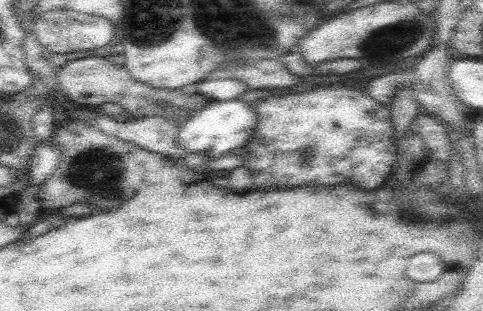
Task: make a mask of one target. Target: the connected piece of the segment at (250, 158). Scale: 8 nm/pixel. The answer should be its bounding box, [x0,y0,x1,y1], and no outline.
[243,86,397,191]

